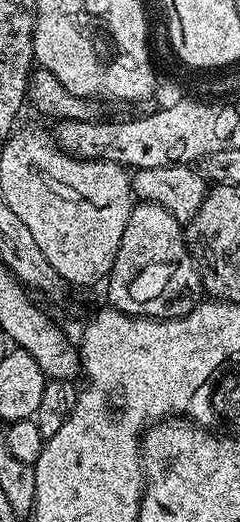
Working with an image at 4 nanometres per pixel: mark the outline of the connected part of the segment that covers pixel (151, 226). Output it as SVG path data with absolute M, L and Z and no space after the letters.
M149 203L133 204L132 214L130 215L130 219L126 223L126 231L122 231L122 243L118 247L118 255L114 259L114 267L112 268L111 273L109 273L107 278L106 278L106 286L108 285L108 297L109 297L110 300L112 300L112 301L109 301L111 308L117 309L118 311L122 311L123 313L128 313L132 317L150 317L150 318L153 318L157 321L170 321L174 317L184 317L190 311L194 311L196 309L197 305L201 304L202 298L205 296L205 294L203 295L203 293L206 293L206 281L205 281L205 289L204 289L204 281L203 281L202 278L200 278L201 266L198 264L198 261L197 261L198 266L196 266L196 261L195 261L194 258L192 258L191 251L188 250L188 241L187 241L186 238L184 238L184 229L185 229L185 226L181 223L181 221L179 221L178 219L174 219L174 215L170 211L166 211L162 207L158 207L157 205L152 205L152 204L149 204Z

